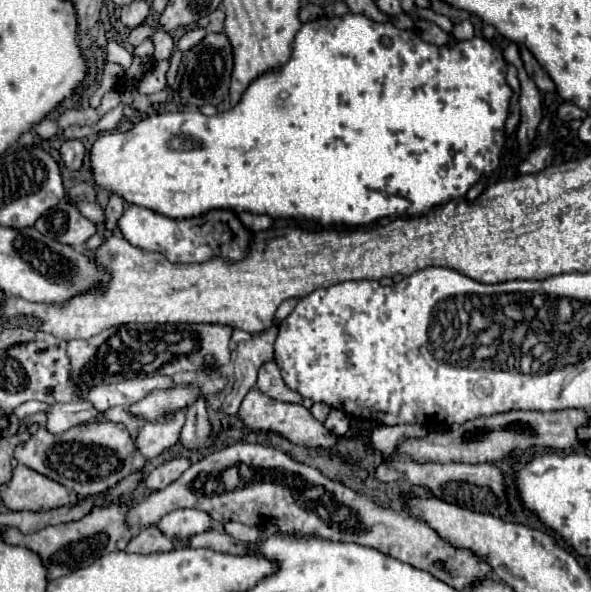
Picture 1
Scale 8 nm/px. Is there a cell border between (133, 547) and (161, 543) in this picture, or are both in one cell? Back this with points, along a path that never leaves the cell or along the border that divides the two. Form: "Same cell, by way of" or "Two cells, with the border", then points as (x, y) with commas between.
Same cell, by way of (147, 539)

